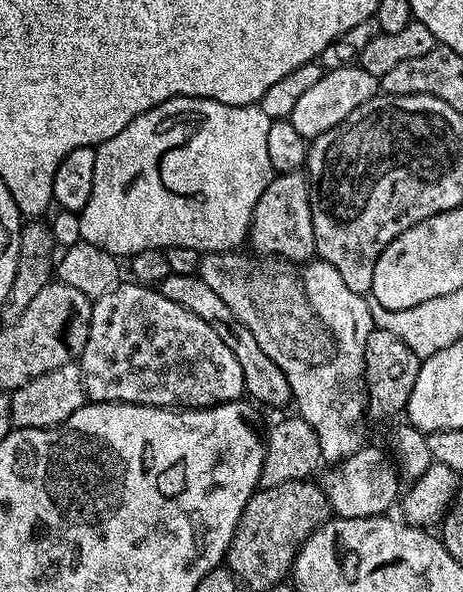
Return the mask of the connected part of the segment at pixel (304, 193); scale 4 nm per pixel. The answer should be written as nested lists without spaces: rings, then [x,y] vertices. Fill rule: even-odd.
[[[304,172],[279,173],[269,182],[267,191],[263,191],[259,203],[255,203],[248,240],[253,241],[252,248],[261,255],[280,257],[290,263],[314,260],[317,244],[311,223],[309,179]]]

